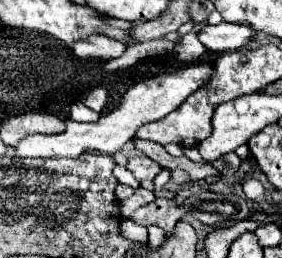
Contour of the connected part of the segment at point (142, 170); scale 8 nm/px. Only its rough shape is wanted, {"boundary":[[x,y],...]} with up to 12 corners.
{"boundary":[[134,156],[126,168],[140,180],[152,180],[160,168],[148,156]]}

